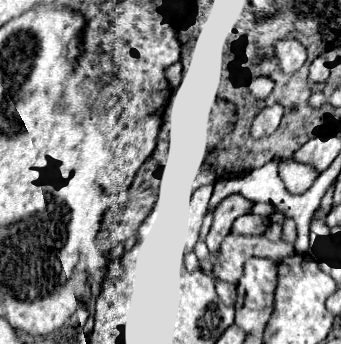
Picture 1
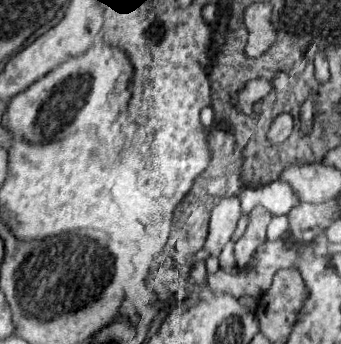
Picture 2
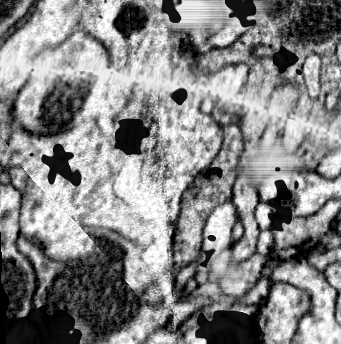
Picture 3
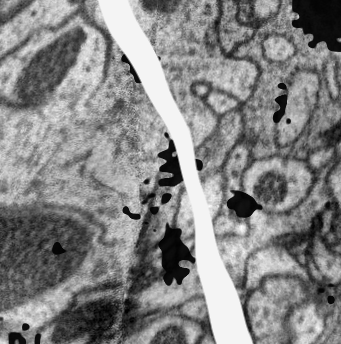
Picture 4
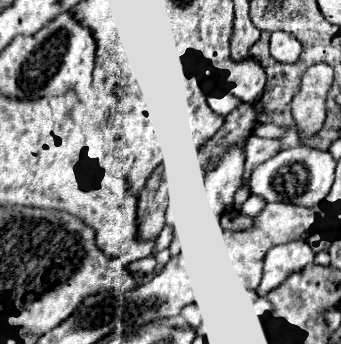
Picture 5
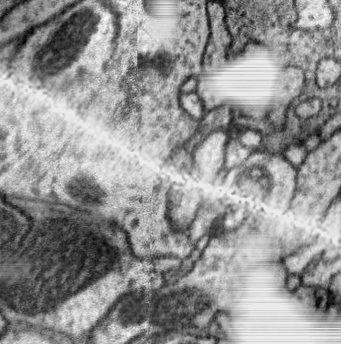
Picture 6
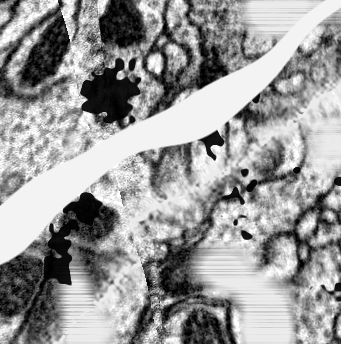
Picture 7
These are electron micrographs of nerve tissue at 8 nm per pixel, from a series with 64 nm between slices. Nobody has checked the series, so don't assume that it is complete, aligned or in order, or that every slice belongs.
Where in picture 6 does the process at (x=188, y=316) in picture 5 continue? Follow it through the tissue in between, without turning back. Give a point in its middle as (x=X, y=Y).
(x=224, y=320)

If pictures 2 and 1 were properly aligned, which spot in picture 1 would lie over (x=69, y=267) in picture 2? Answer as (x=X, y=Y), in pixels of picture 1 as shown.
(x=41, y=248)

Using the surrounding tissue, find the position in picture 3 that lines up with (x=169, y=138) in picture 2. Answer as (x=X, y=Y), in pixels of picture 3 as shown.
(x=171, y=130)

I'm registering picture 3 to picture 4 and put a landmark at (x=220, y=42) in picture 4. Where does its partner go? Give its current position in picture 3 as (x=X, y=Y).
(x=198, y=56)

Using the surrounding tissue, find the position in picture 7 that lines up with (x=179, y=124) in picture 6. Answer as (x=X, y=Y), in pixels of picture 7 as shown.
(x=150, y=88)

